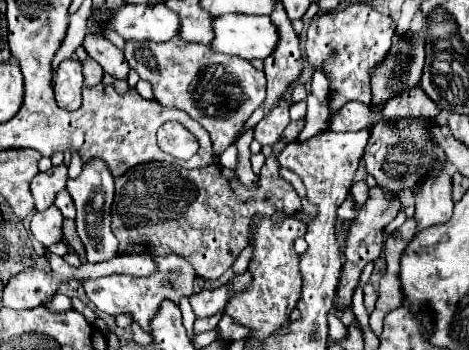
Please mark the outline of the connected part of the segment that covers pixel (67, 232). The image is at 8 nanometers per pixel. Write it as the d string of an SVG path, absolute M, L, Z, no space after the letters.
M65 219L65 221L63 221L63 239L65 239L65 243L79 255L79 259L81 259L81 263L83 263L83 259L85 259L85 249L81 247L81 243L79 243L79 239L77 239L77 231L75 231L75 221L73 221L73 219Z

